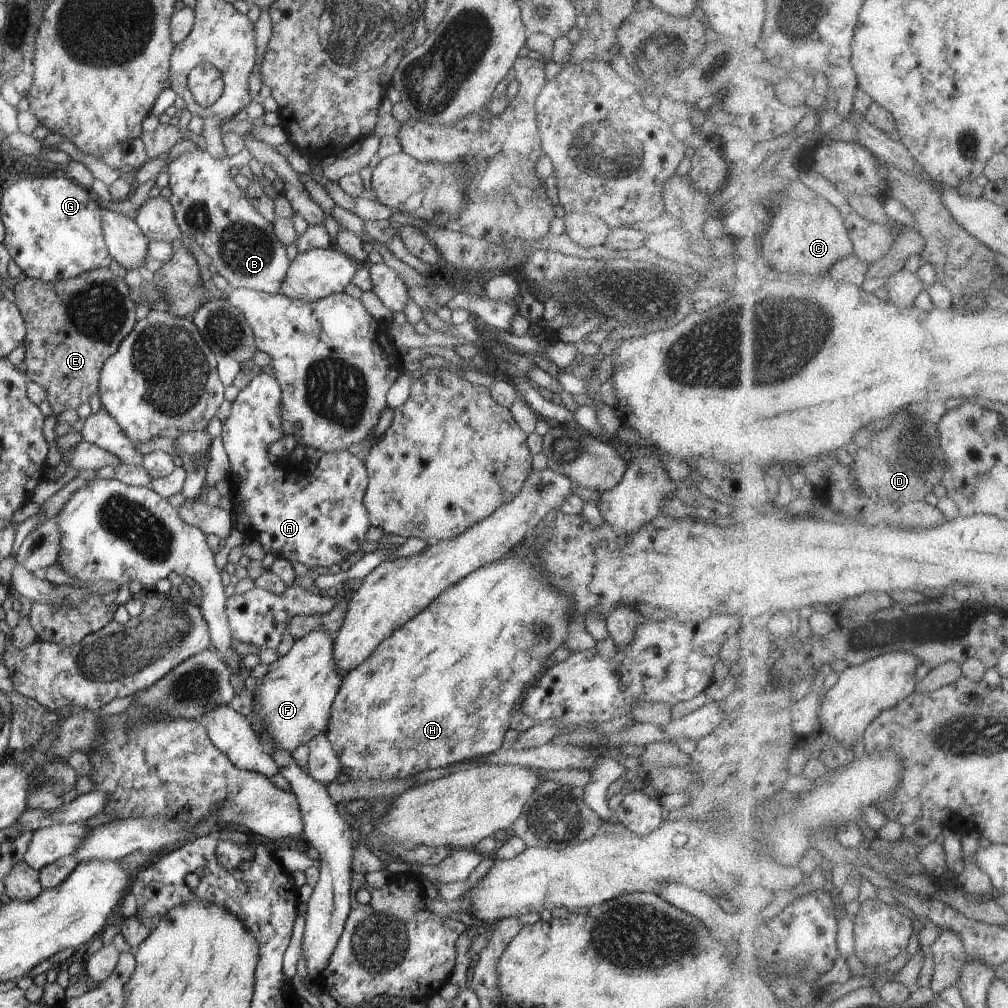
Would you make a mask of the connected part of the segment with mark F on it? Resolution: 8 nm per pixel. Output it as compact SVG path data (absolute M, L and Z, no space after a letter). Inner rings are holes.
M326 630L308 632L295 640L288 654L270 664L268 674L258 682L253 695L252 726L266 752L282 748L293 752L300 744L327 730L332 704L342 685L342 674L334 662L334 636ZM260 726L268 726L262 730Z

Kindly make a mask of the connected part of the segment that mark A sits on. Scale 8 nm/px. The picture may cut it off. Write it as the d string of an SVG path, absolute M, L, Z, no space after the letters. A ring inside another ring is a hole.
M270 374L251 375L249 384L241 389L232 402L228 420L223 422L222 435L230 468L228 481L231 484L233 497L238 494L238 505L248 516L250 525L248 537L260 542L266 553L272 552L276 557L292 562L300 562L308 567L322 566L330 568L333 564L341 565L350 554L360 549L367 540L366 532L370 528L368 512L363 506L363 499L368 483L364 462L348 450L322 454L318 466L312 472L304 469L300 472L284 473L282 468L270 462L268 447L273 442L284 438L282 430L282 392L278 382Z

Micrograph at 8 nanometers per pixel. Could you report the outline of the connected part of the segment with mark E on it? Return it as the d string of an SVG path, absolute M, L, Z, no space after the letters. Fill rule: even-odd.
M107 267L52 283L23 278L13 291L26 326L23 369L27 382L44 386L54 414L77 410L98 393L104 362L116 354L137 322L130 286Z

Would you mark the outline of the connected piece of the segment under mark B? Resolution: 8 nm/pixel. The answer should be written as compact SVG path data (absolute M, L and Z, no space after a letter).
M199 148L183 153L166 167L172 191L169 202L182 233L206 250L218 275L226 279L231 289L277 294L291 264L286 247L276 238L273 224L253 208L230 174L233 166L241 168L251 158L246 148L225 159L214 158Z

